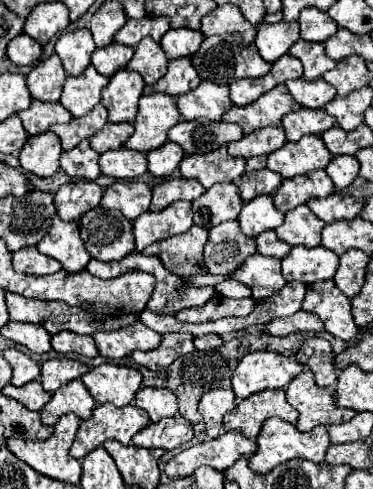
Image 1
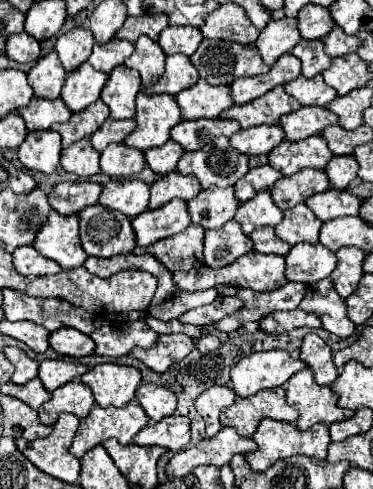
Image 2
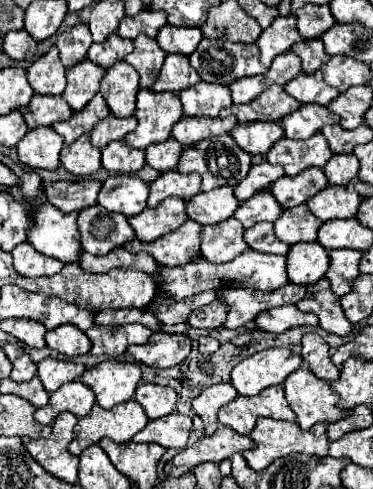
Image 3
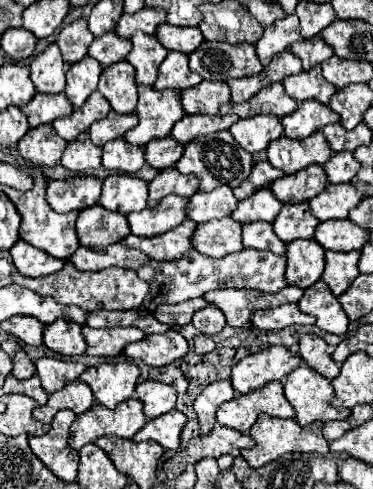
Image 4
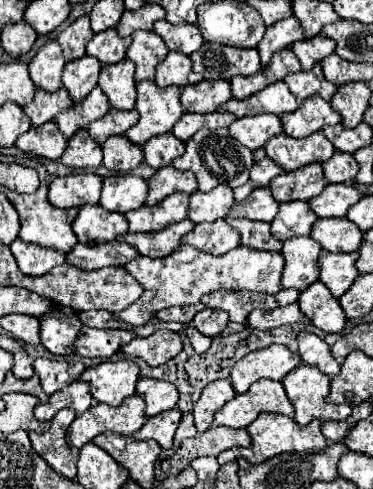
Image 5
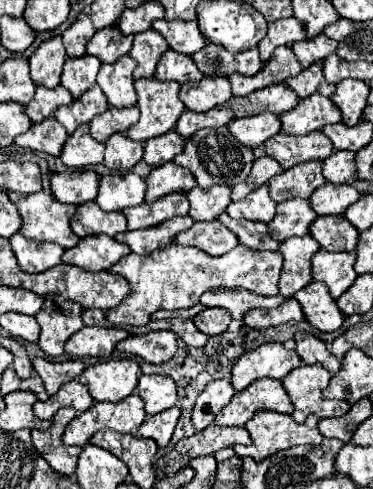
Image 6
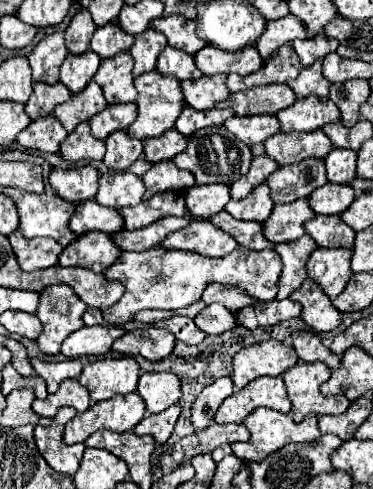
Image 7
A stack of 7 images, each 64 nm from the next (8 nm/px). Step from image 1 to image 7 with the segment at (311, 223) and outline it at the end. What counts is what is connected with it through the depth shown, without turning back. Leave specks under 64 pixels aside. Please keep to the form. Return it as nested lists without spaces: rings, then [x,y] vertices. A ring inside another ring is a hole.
[[[294,200],[288,204],[276,204],[268,220],[262,222],[262,234],[272,242],[290,242],[304,234],[304,224],[316,214],[306,200]]]

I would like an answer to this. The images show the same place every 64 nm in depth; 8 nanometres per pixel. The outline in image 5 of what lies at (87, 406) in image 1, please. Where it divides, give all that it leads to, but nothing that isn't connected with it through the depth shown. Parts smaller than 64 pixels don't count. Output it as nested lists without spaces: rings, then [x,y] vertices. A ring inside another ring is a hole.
[[[76,380],[76,382],[68,384],[66,388],[58,390],[56,394],[52,394],[46,404],[38,404],[38,406],[34,408],[34,416],[36,416],[40,422],[50,422],[52,416],[54,416],[58,410],[62,410],[62,408],[72,408],[72,410],[76,410],[78,414],[82,414],[82,412],[86,412],[90,406],[92,406],[92,394],[90,394],[88,384]]]

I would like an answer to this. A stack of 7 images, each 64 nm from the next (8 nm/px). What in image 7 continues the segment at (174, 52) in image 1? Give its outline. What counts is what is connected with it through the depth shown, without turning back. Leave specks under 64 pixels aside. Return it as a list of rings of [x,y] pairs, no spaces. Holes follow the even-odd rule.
[[[180,14],[166,16],[166,18],[156,18],[156,20],[152,20],[150,28],[162,32],[168,38],[170,46],[180,48],[188,54],[196,54],[200,48],[206,46],[206,42],[196,36],[196,22],[188,20]]]

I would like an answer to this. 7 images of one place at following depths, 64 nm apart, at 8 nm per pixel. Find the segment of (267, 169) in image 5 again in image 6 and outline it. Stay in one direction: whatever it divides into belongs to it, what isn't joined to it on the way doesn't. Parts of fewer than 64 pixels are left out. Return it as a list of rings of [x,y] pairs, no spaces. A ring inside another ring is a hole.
[[[262,156],[262,158],[256,158],[254,160],[254,166],[252,166],[252,172],[248,174],[248,178],[236,186],[232,186],[232,200],[242,200],[246,198],[246,194],[250,194],[252,190],[260,188],[262,184],[266,184],[272,176],[284,172],[284,168],[270,156]]]

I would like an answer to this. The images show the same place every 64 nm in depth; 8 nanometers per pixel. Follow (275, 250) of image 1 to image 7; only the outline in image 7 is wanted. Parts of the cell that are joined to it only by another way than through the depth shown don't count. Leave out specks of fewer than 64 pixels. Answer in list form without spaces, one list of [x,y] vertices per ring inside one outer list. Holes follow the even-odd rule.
[[[226,210],[214,214],[212,218],[208,218],[208,222],[212,222],[216,228],[220,228],[222,232],[230,234],[240,246],[248,248],[248,250],[264,250],[264,248],[274,248],[272,242],[268,242],[262,234],[262,224],[258,222],[246,222],[246,220],[236,220],[232,218]]]

